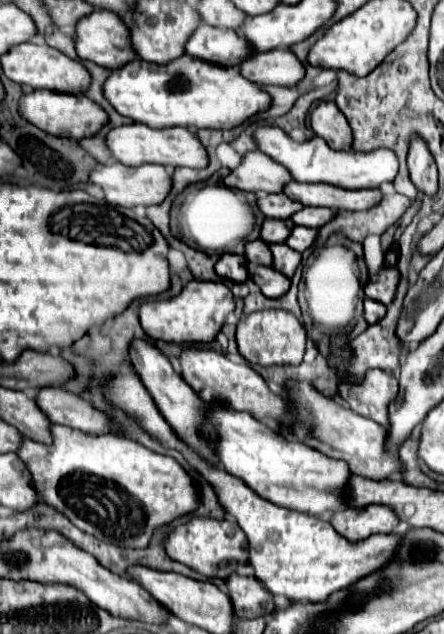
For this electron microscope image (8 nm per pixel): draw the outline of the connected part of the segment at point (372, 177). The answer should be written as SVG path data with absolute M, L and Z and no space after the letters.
M258 127L254 139L266 155L274 161L282 163L296 181L306 183L328 183L342 189L376 189L386 181L394 181L398 173L398 159L388 149L376 149L372 153L350 153L350 151L334 151L320 137L312 137L306 143L296 143L278 127Z

